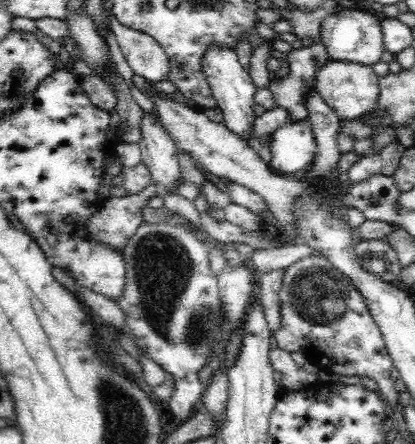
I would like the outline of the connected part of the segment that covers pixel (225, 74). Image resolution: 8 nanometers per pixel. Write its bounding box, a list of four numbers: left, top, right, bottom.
[200,44,256,138]

